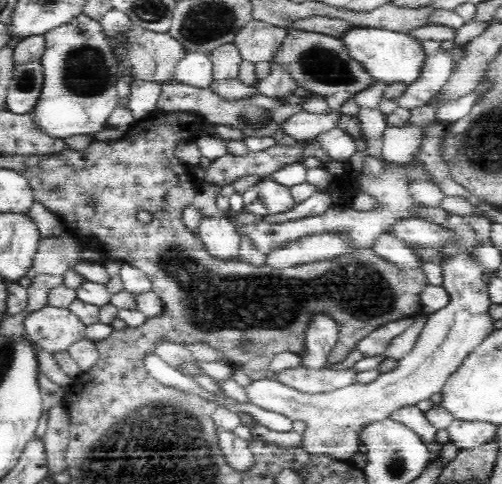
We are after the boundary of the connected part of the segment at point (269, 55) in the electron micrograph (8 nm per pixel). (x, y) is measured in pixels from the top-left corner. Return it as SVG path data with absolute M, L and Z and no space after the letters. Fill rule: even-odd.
M254 18L235 35L233 44L239 49L242 60L271 62L288 31L286 27L273 26Z

